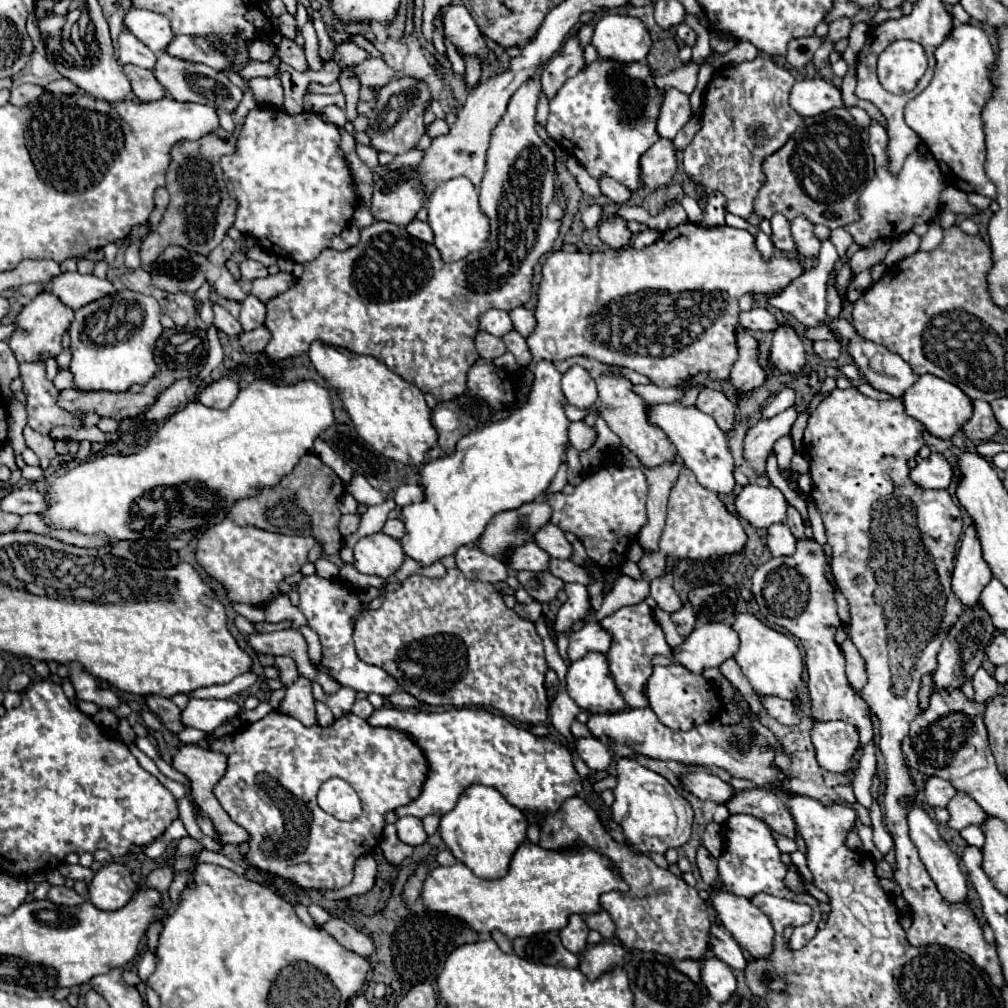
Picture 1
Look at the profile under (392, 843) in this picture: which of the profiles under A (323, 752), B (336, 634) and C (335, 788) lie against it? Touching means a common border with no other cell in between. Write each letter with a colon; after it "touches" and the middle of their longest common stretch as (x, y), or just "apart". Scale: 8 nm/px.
A: touches (382, 834)
B: apart
C: apart

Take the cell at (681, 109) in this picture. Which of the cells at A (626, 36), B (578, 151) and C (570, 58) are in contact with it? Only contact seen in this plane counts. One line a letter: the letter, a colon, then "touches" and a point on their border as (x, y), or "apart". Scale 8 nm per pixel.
A: apart
B: touches (659, 114)
C: apart

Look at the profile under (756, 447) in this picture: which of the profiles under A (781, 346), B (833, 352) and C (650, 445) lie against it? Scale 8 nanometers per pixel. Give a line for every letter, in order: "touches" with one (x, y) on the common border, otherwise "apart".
A: apart
B: apart
C: apart

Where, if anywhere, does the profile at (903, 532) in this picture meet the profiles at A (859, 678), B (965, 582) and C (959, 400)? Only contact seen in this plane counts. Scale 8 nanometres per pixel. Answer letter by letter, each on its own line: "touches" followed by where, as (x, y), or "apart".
A: touches (863, 661)
B: touches (953, 571)
C: touches (911, 415)

